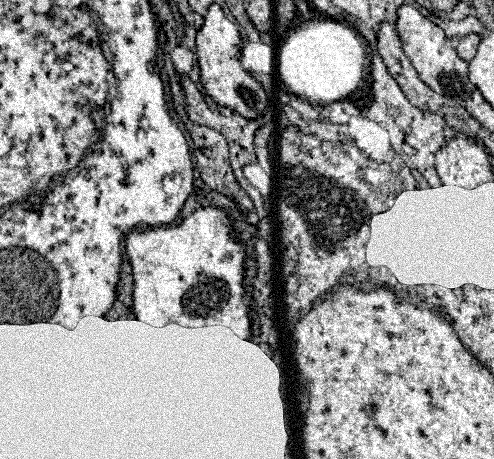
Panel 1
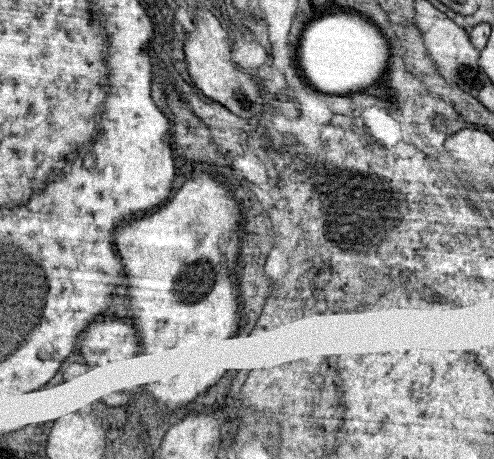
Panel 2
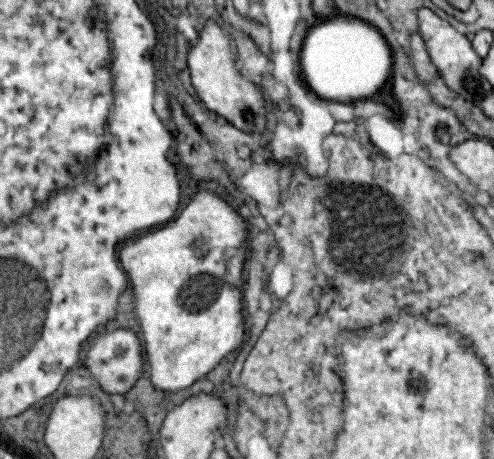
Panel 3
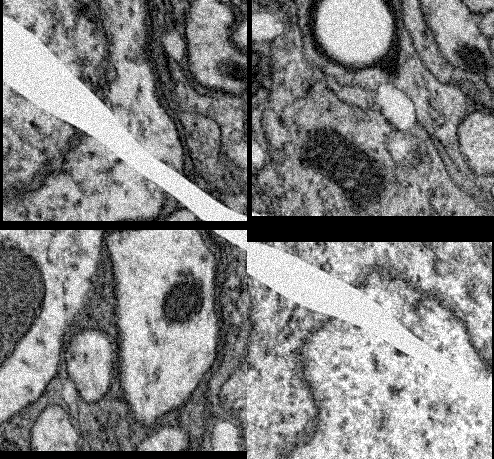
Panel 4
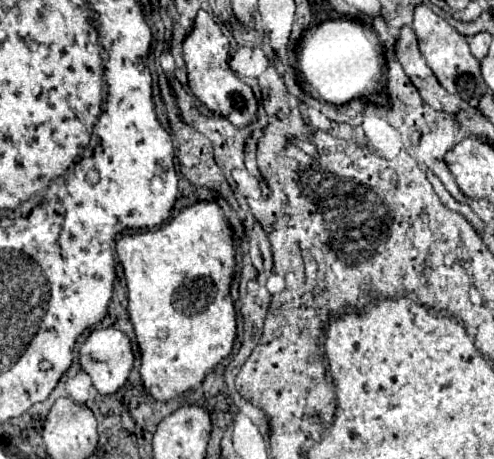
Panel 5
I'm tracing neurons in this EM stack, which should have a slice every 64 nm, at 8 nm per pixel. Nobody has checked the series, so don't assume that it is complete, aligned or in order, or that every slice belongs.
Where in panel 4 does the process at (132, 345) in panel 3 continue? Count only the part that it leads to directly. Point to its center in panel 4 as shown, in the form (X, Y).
(90, 360)

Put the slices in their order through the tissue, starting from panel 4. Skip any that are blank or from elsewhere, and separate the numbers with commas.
4, 1, 5, 2, 3

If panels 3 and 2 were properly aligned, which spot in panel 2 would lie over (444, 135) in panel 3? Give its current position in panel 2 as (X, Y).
(442, 124)

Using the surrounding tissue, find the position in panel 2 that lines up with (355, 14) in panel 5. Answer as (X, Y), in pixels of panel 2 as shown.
(354, 8)

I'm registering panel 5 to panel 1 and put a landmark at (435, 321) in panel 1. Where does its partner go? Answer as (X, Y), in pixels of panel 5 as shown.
(448, 320)

